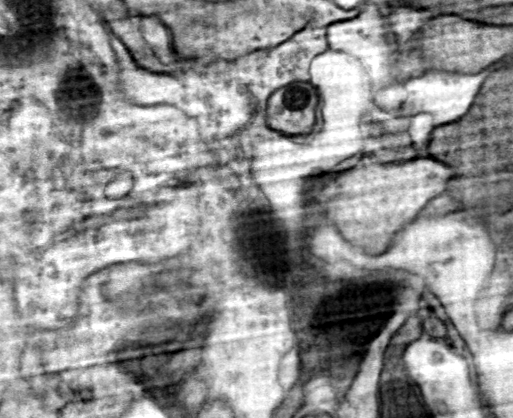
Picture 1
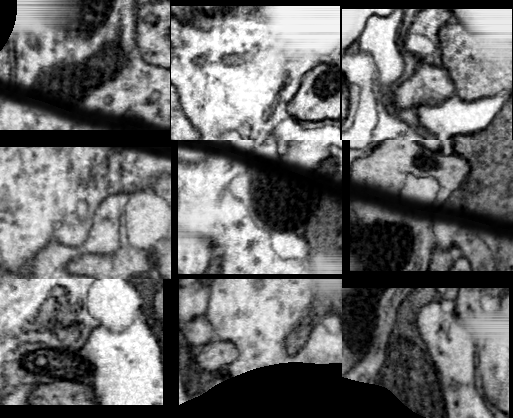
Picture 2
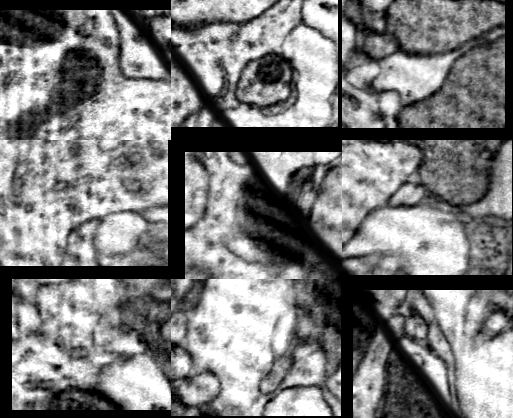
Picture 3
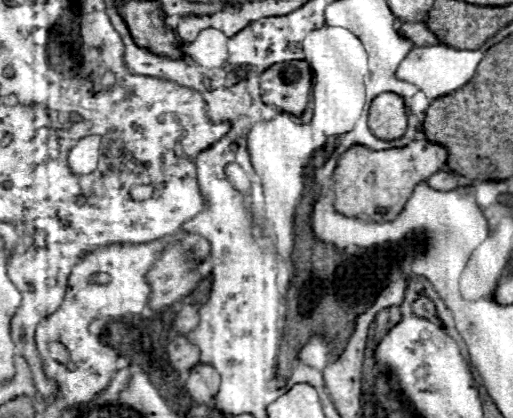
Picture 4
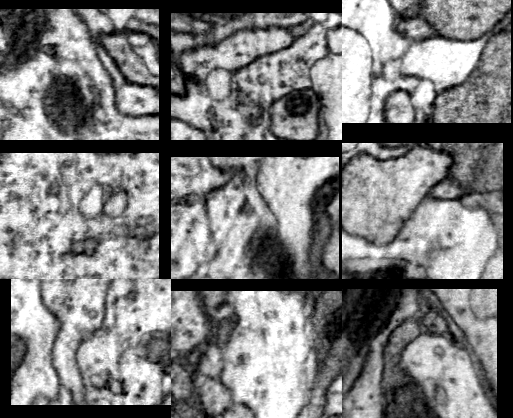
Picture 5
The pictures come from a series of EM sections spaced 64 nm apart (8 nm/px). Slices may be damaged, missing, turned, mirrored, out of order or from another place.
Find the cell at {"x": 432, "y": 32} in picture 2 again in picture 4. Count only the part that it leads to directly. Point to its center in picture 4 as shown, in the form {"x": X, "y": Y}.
{"x": 412, "y": 4}

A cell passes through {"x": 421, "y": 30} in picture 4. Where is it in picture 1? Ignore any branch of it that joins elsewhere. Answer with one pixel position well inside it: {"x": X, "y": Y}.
{"x": 413, "y": 65}

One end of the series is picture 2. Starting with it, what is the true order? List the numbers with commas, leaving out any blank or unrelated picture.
2, 3, 1, 5, 4

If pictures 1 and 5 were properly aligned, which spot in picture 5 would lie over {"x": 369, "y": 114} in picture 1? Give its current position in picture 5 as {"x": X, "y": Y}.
{"x": 369, "y": 88}

